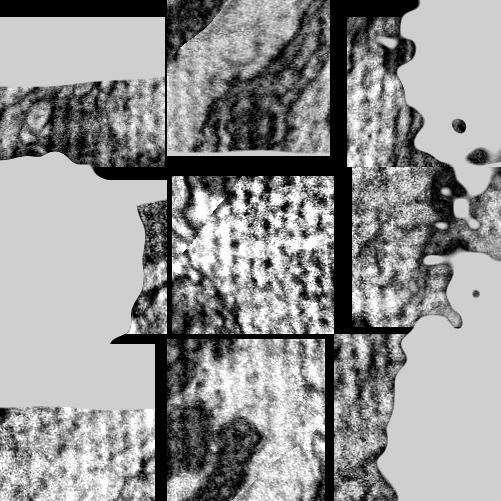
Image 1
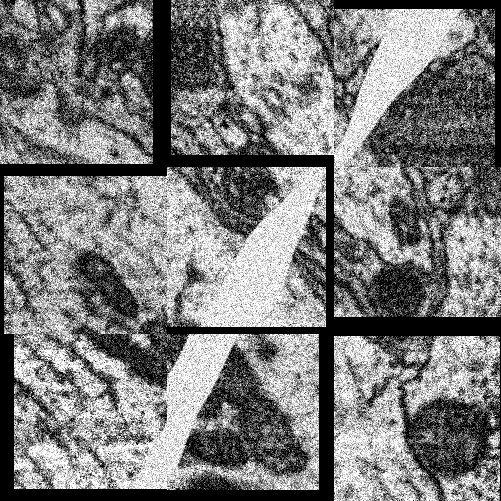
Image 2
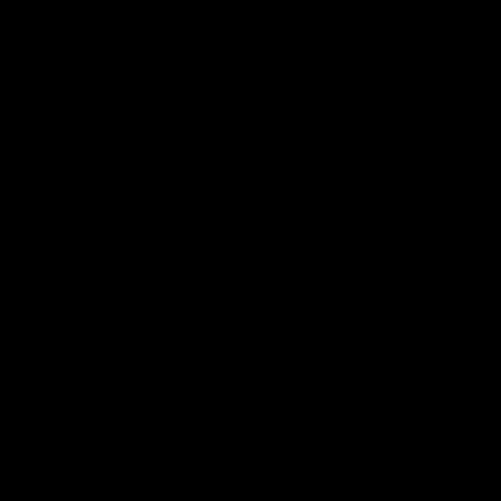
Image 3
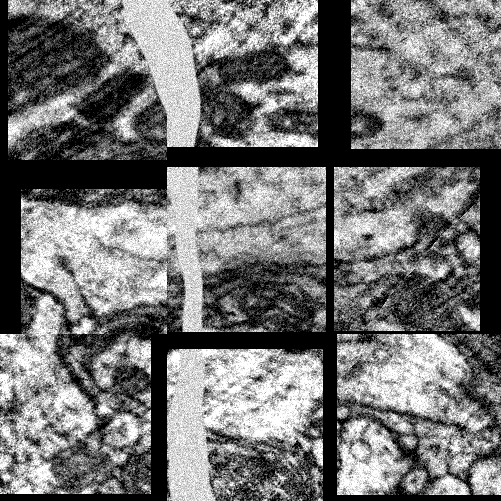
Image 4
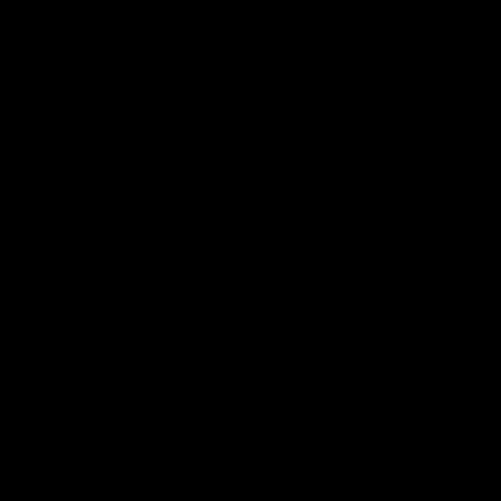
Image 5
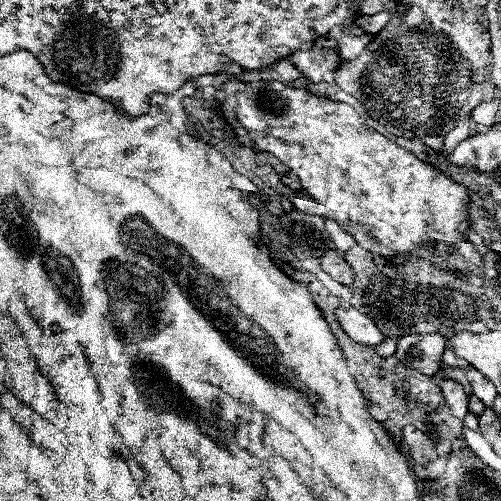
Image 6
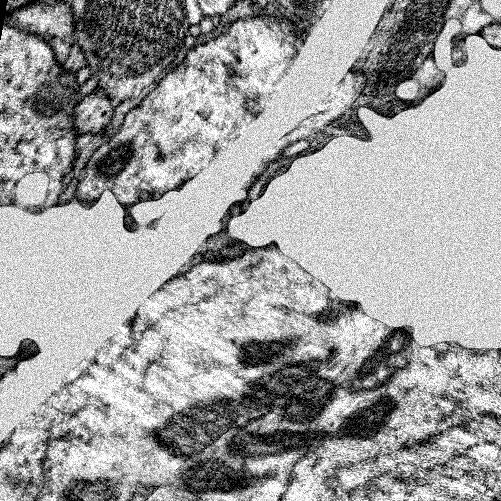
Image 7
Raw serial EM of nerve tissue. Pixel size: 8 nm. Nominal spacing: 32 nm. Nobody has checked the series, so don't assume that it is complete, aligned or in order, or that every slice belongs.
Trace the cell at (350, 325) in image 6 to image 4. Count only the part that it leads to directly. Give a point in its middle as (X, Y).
(431, 267)

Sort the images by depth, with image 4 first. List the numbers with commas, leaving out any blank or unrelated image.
4, 2, 7, 1, 6

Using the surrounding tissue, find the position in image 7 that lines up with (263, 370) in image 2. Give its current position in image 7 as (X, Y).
(247, 370)

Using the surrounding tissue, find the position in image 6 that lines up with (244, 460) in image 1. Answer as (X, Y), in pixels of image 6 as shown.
(160, 239)

